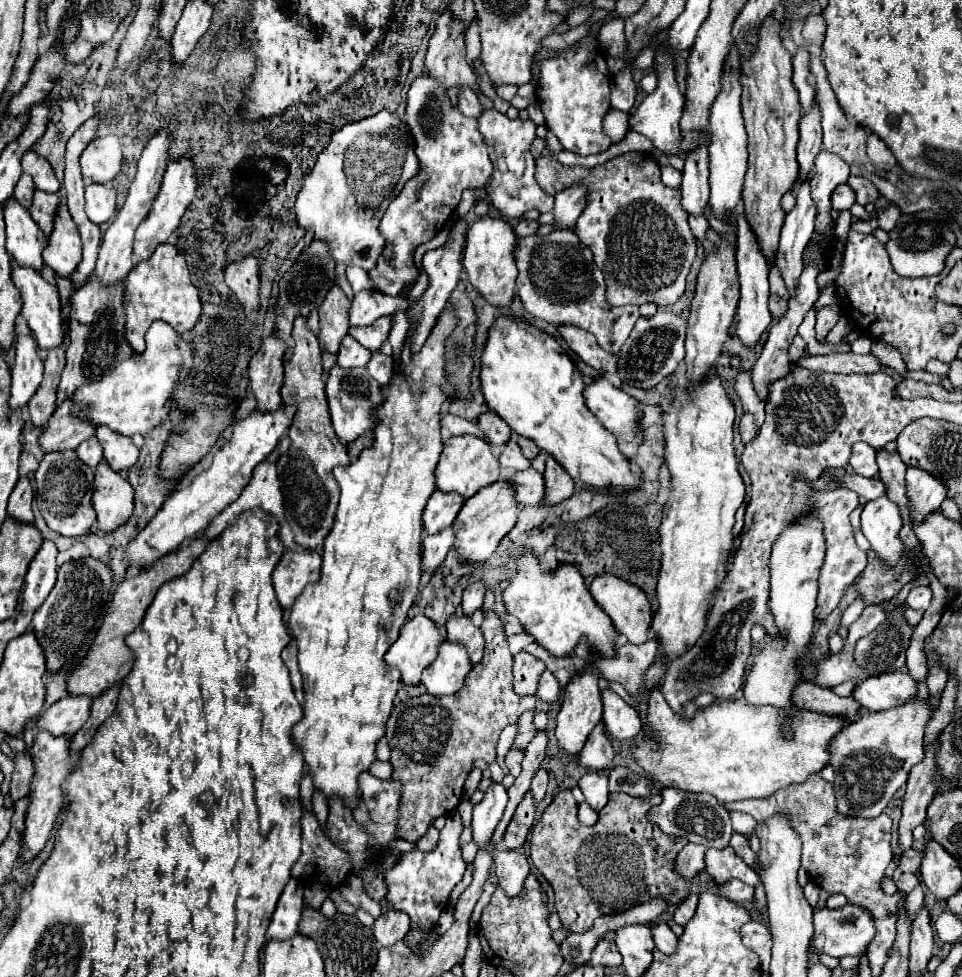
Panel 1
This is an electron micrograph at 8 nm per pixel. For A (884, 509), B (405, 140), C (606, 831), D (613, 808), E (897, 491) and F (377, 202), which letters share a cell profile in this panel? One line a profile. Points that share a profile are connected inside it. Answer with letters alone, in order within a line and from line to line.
A
B F
C D
E

